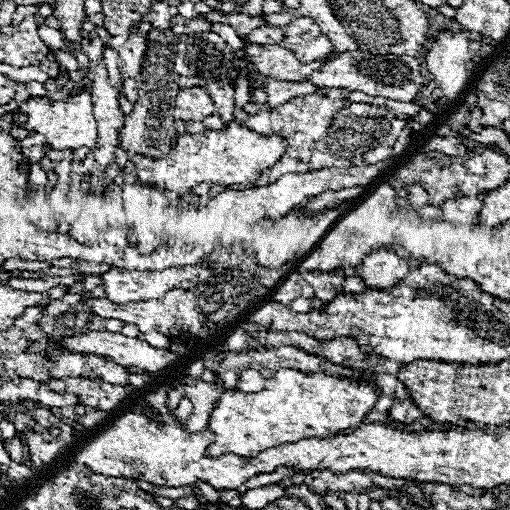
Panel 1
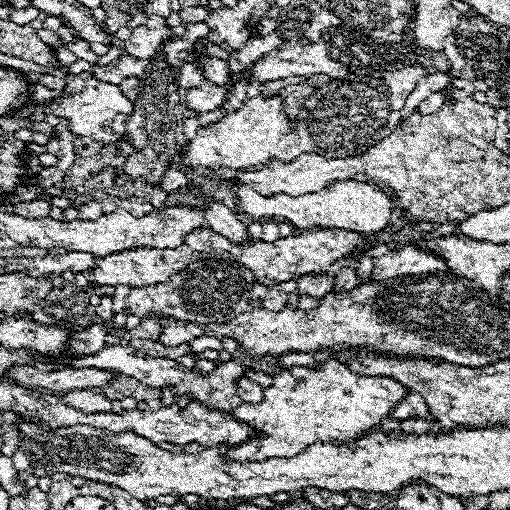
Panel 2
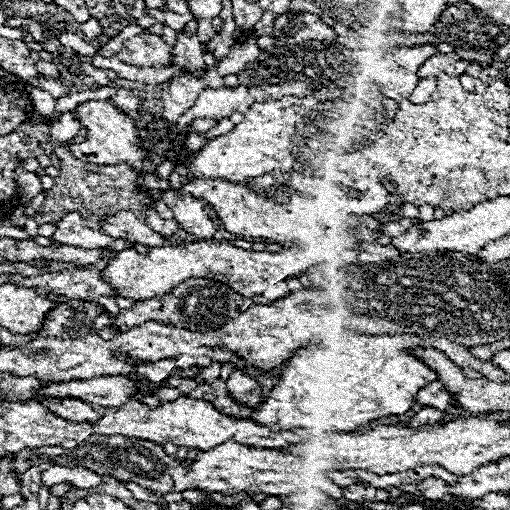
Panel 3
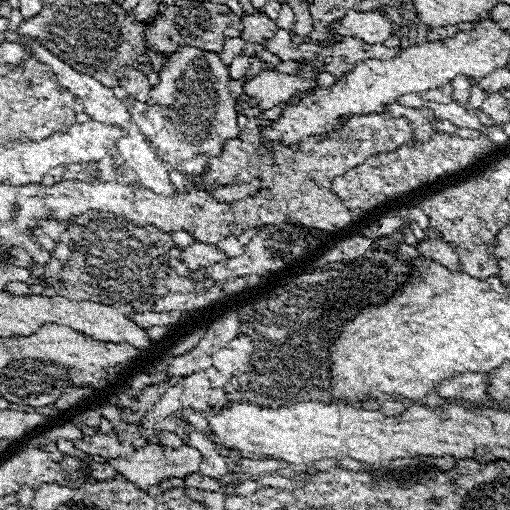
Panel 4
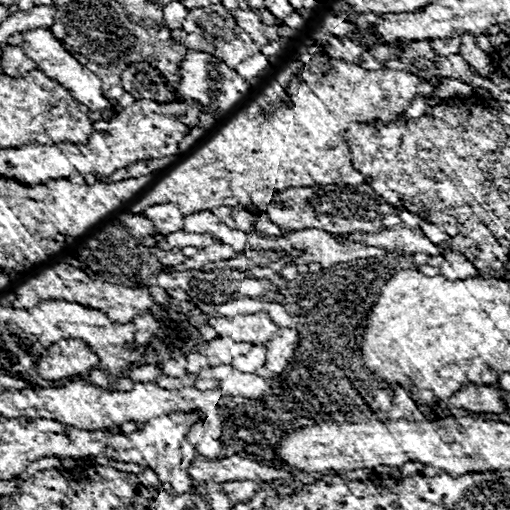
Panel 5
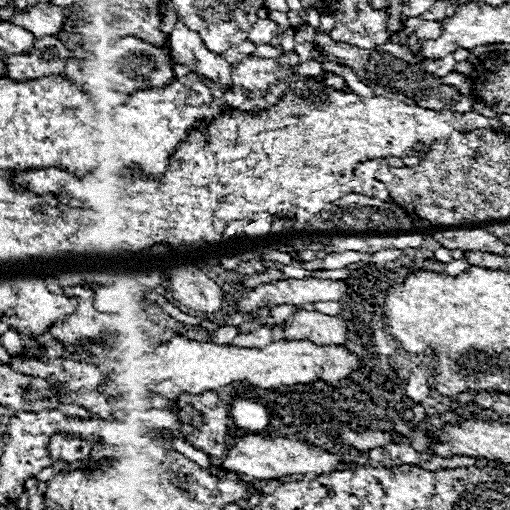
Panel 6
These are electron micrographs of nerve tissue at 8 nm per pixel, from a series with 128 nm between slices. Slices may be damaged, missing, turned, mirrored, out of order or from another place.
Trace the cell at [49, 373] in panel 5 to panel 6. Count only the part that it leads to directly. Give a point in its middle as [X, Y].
[86, 323]

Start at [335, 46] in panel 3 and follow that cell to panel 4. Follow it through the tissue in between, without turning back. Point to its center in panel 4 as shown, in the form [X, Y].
[271, 87]

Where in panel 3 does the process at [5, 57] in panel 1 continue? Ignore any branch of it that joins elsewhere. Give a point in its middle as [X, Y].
[13, 56]

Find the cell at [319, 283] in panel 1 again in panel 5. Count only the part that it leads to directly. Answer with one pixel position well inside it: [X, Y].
[455, 267]

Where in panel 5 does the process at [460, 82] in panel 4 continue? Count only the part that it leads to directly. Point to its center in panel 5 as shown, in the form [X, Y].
[477, 58]

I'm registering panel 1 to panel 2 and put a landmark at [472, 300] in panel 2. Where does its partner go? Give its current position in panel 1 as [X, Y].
[470, 292]

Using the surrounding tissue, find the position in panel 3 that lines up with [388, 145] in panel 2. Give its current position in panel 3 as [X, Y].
[378, 144]

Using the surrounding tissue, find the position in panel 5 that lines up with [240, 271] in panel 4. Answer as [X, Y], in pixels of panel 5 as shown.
[225, 243]

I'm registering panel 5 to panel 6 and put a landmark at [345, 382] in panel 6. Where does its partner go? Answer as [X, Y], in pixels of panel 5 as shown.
[339, 398]

